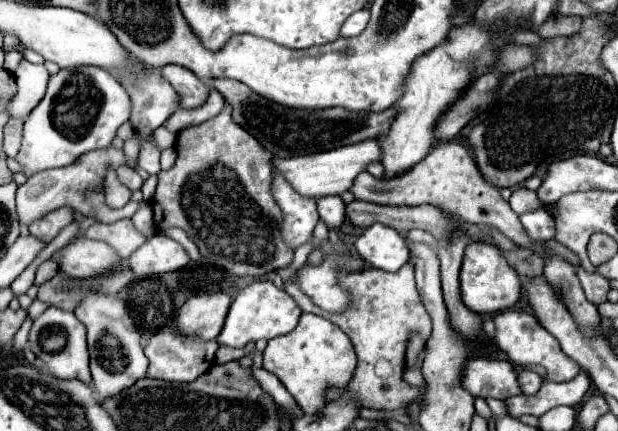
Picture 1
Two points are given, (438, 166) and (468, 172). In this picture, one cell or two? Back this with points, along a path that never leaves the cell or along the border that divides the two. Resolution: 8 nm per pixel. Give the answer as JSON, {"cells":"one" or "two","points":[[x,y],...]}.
{"cells":"one","points":[[452,168]]}

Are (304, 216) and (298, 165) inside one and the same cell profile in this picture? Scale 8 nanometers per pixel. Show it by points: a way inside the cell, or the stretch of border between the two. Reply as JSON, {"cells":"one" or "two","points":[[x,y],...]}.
{"cells":"two","points":[[273,168],[276,168],[277,170],[279,170],[279,172],[282,172],[282,175],[289,181],[289,184],[299,194],[317,199]]}

